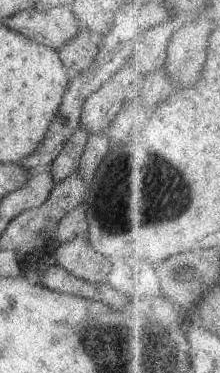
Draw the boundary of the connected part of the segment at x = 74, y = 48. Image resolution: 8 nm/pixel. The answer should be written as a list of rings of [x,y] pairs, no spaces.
[[[80,25],[78,35],[74,35],[59,51],[61,62],[69,72],[74,67],[76,73],[80,69],[88,67],[94,55],[96,55],[96,43],[92,41],[92,35],[88,33],[88,29],[84,25]]]

